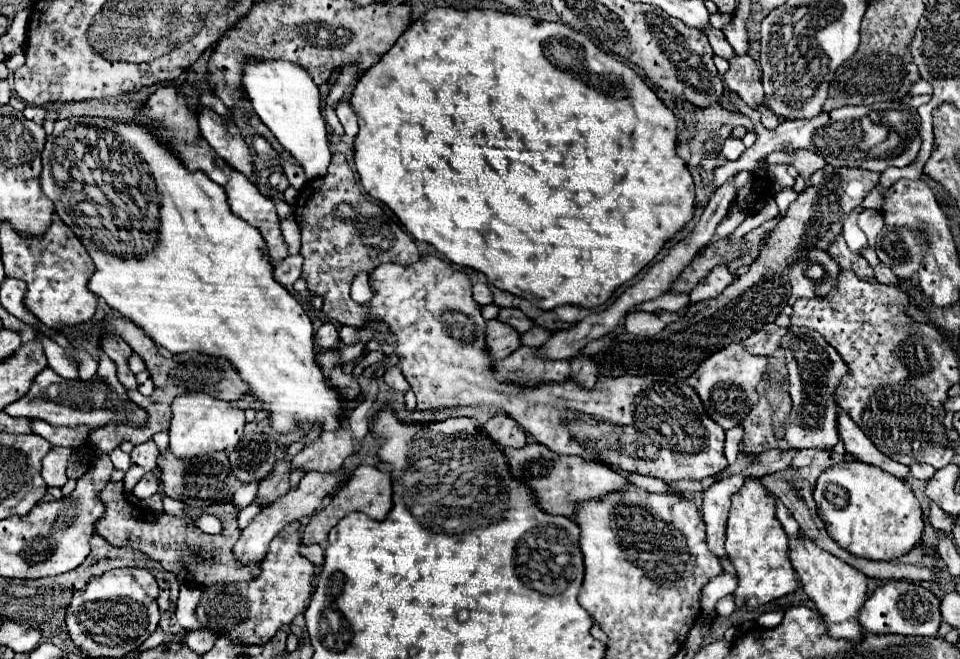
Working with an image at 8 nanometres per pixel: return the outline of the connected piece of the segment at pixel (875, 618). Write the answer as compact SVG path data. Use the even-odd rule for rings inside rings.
M890 581L878 587L862 605L860 625L864 627L866 633L876 633L876 635L936 635L938 627L942 623L940 619L940 599L930 593L928 589L906 583L906 581Z

